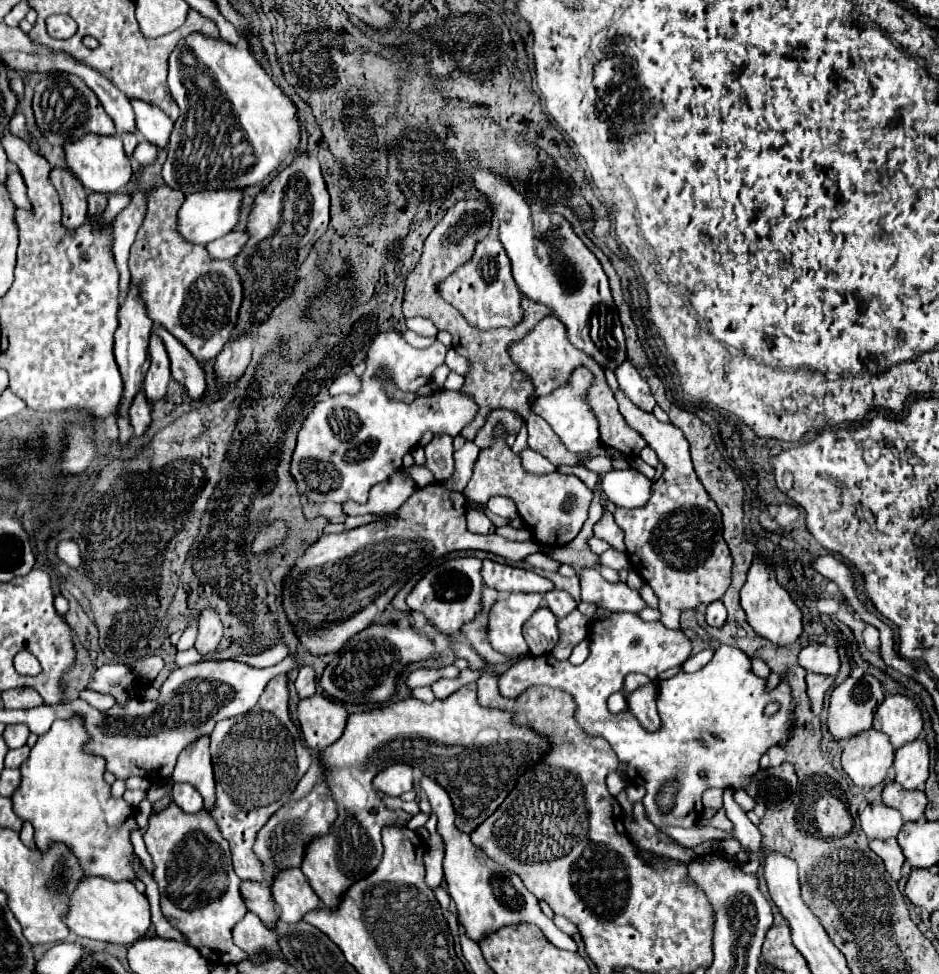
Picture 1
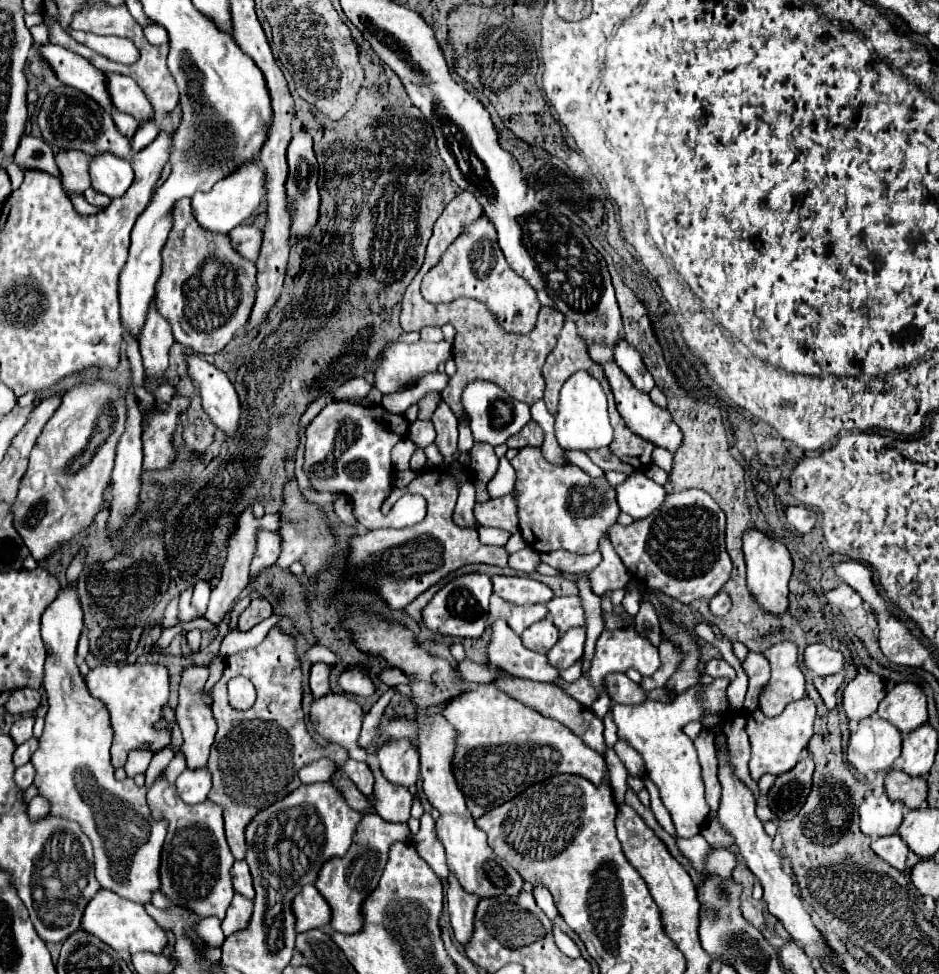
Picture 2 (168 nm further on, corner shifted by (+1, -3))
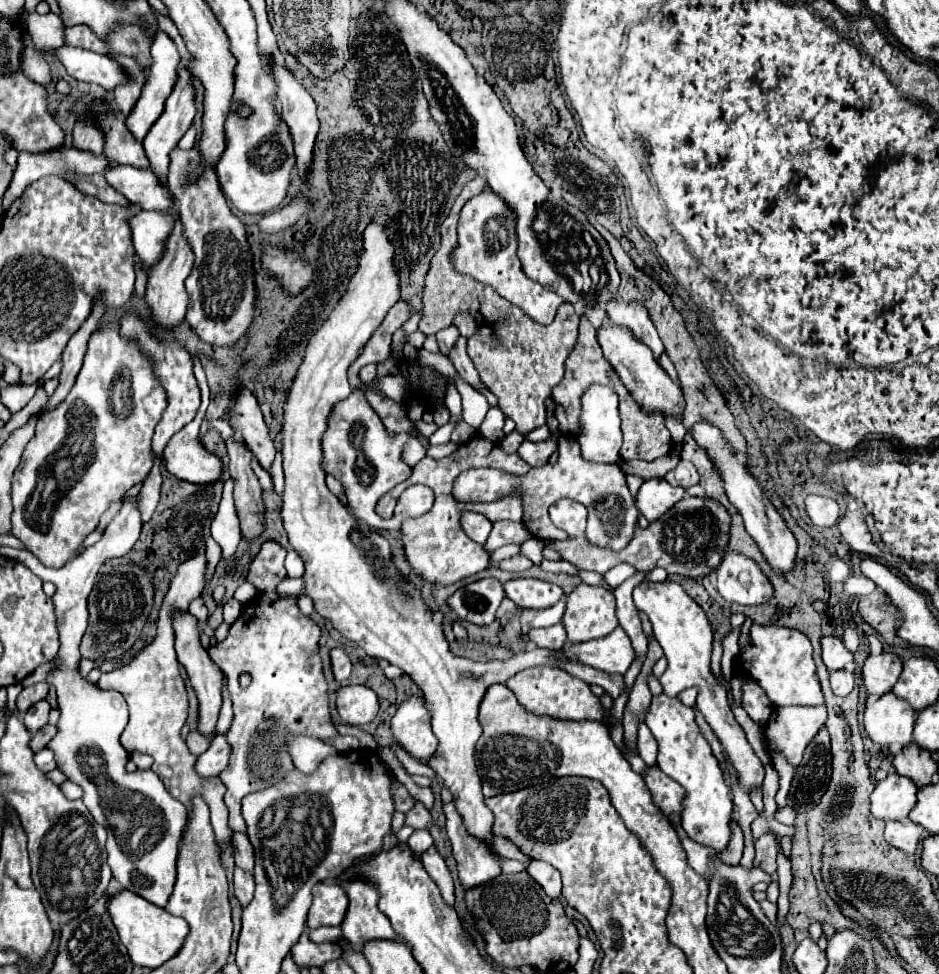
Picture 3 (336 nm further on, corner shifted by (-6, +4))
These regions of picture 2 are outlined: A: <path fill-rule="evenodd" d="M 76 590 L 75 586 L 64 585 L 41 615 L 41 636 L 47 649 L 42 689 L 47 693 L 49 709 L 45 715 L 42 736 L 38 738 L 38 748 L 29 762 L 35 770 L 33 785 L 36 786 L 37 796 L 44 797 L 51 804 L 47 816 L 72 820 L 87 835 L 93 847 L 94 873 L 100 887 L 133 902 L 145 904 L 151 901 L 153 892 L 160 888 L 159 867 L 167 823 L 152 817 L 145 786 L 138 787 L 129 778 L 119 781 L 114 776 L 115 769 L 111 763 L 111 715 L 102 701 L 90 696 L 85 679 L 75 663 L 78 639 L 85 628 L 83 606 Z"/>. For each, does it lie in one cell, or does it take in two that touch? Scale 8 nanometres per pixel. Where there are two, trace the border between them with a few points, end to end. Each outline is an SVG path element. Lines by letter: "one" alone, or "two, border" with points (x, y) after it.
A: one

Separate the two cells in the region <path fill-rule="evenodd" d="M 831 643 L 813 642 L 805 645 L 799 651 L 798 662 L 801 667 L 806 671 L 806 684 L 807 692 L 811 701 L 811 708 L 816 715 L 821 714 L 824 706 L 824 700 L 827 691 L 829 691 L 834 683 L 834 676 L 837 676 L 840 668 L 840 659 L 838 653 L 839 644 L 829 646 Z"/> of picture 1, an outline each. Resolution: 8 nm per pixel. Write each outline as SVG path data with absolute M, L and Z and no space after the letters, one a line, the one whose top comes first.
M813 642L799 651L798 662L806 672L837 676L840 668L839 644Z
M806 672L807 692L811 701L811 708L816 715L821 714L824 706L824 700L827 691L834 683L833 676L818 674L815 672Z

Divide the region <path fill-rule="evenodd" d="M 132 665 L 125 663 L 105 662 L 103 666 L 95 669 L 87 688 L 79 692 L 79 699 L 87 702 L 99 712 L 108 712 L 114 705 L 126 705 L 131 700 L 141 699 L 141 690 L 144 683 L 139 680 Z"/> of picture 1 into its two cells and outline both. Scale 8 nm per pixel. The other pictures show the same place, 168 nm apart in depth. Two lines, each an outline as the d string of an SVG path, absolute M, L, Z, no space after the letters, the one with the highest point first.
M105 662L95 669L87 688L93 692L115 698L116 704L126 705L131 700L141 699L144 683L139 680L132 665Z
M88 688L79 692L80 700L87 702L93 708L99 710L99 712L108 712L116 703L115 698L113 696L101 694L99 692L93 692Z

